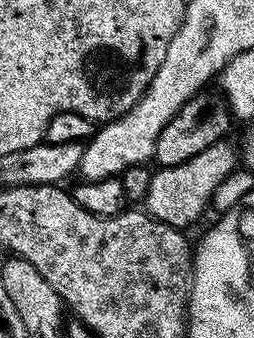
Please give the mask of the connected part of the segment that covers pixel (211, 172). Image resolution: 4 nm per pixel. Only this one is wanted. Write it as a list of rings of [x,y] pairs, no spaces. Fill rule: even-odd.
[[[222,138],[210,145],[210,149],[202,149],[198,157],[182,161],[182,165],[170,165],[153,170],[150,189],[142,204],[143,210],[166,225],[188,229],[204,210],[209,210],[212,195],[218,189],[218,185],[222,185],[222,180],[237,170],[238,151],[228,142],[227,138]]]

